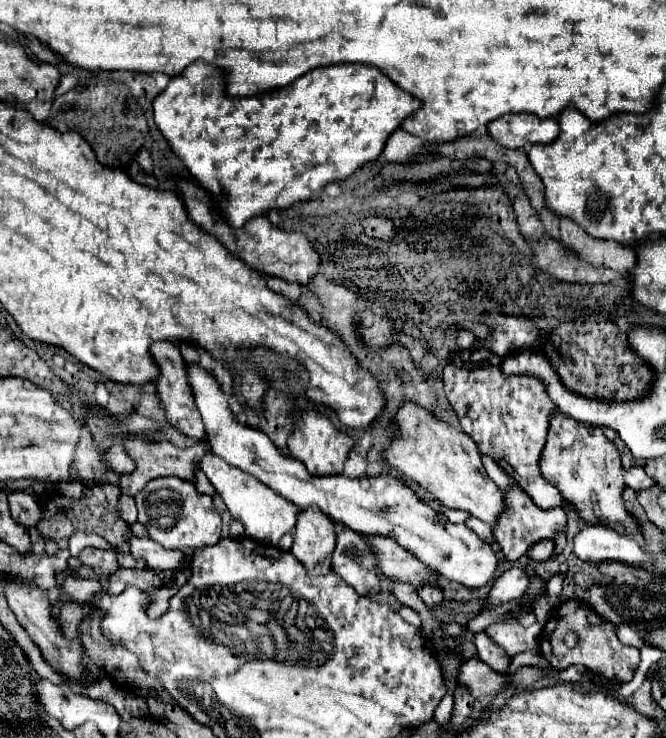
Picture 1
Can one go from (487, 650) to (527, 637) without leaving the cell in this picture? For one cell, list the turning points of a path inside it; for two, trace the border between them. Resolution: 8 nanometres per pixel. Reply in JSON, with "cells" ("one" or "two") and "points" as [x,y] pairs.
{"cells":"two","points":[[484,631],[487,634],[487,636],[489,636],[489,638],[491,638],[491,640],[493,640],[506,653],[506,656],[511,661]]}

